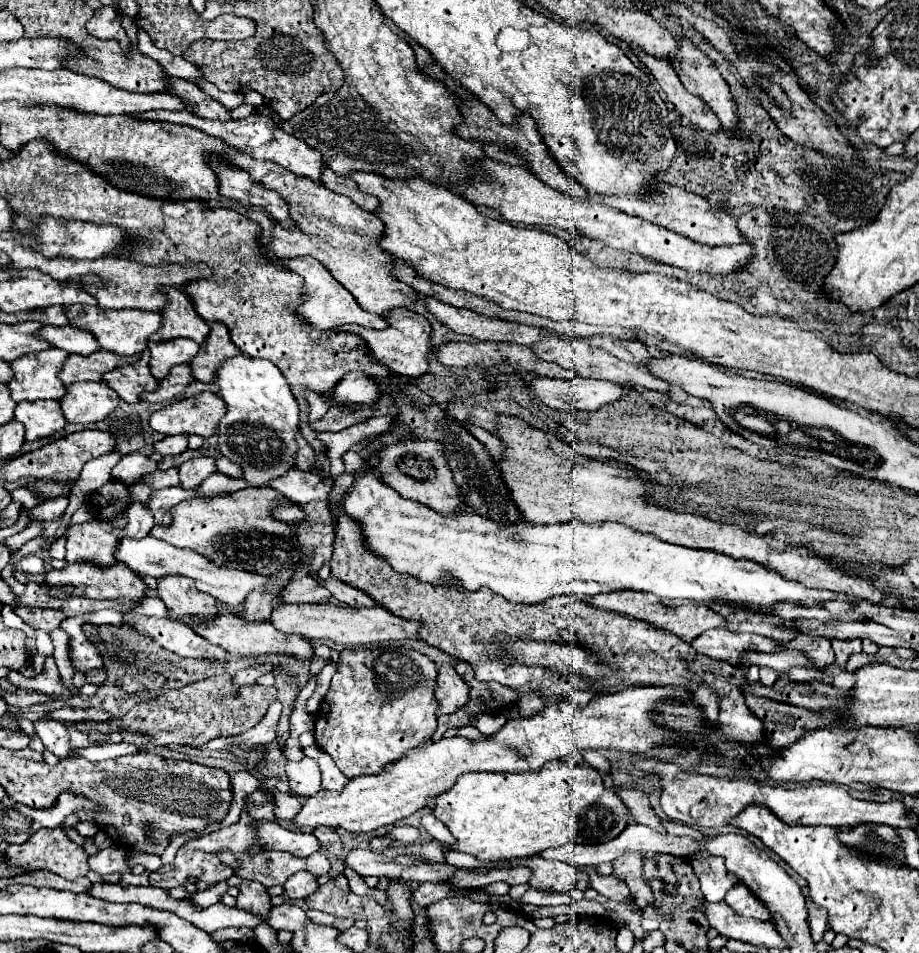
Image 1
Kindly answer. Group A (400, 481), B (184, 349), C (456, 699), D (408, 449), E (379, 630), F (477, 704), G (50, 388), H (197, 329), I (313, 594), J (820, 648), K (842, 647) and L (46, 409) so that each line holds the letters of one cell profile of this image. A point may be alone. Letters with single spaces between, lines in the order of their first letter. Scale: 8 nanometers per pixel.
A D
B
C
E
F
G
H
I
J
K
L

